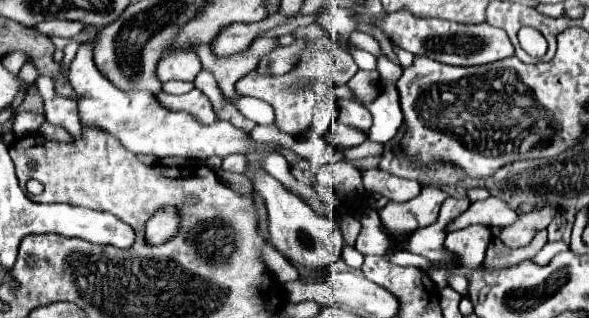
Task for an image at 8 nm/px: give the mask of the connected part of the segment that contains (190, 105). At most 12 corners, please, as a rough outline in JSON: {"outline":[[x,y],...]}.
{"outline":[[200,89],[184,95],[160,91],[170,111],[190,113],[202,125],[218,121]]}

